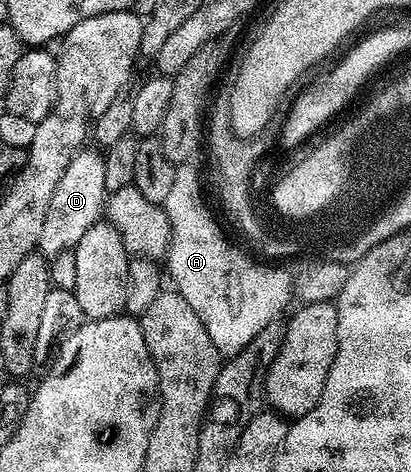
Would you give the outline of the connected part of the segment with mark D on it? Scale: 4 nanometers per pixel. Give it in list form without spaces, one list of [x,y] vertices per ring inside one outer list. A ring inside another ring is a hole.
[[[80,151],[73,155],[69,167],[65,167],[65,175],[57,179],[57,188],[53,191],[53,199],[49,199],[49,211],[45,211],[45,223],[41,226],[41,239],[37,249],[44,257],[50,259],[65,249],[74,249],[75,245],[100,221],[105,213],[107,188],[105,187],[105,159],[103,153],[87,153]]]

